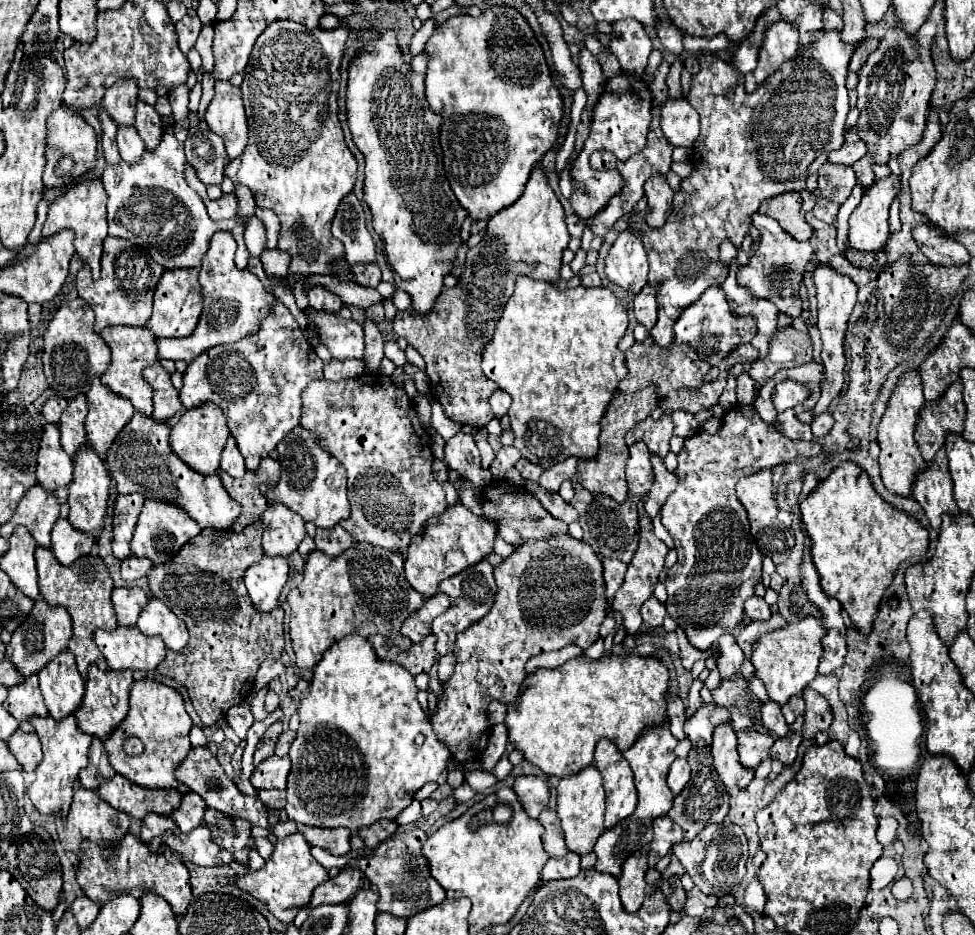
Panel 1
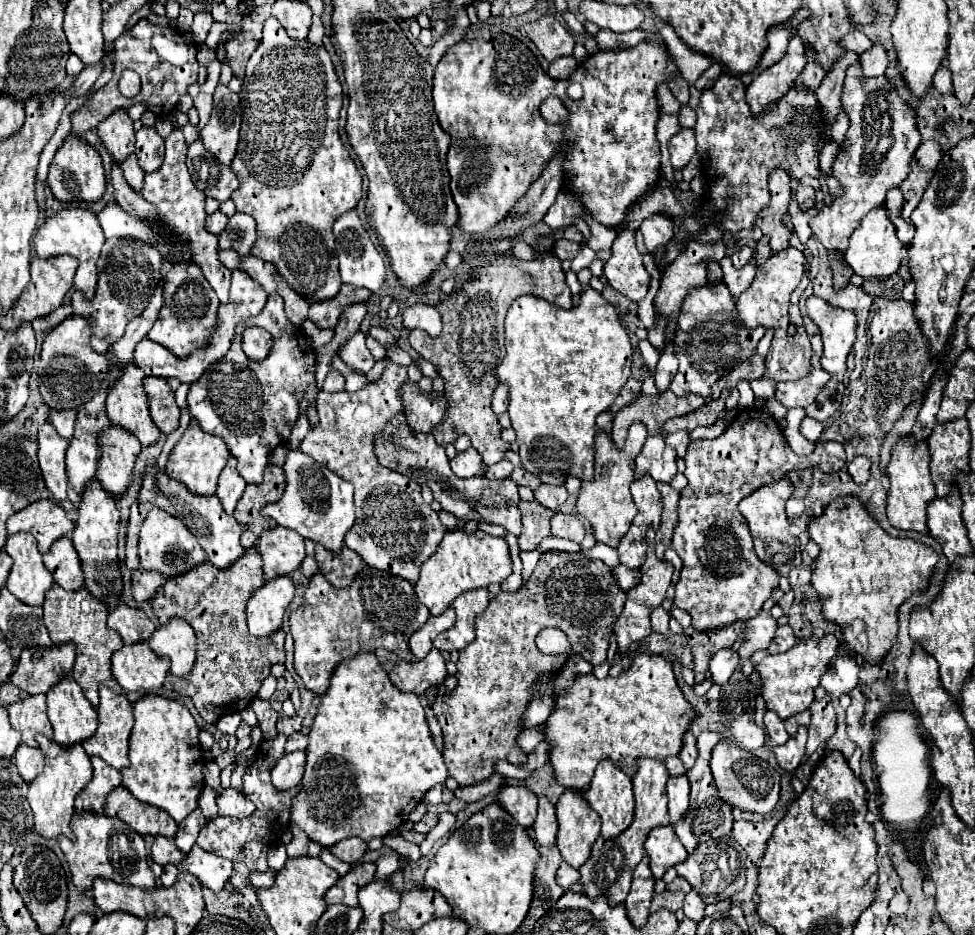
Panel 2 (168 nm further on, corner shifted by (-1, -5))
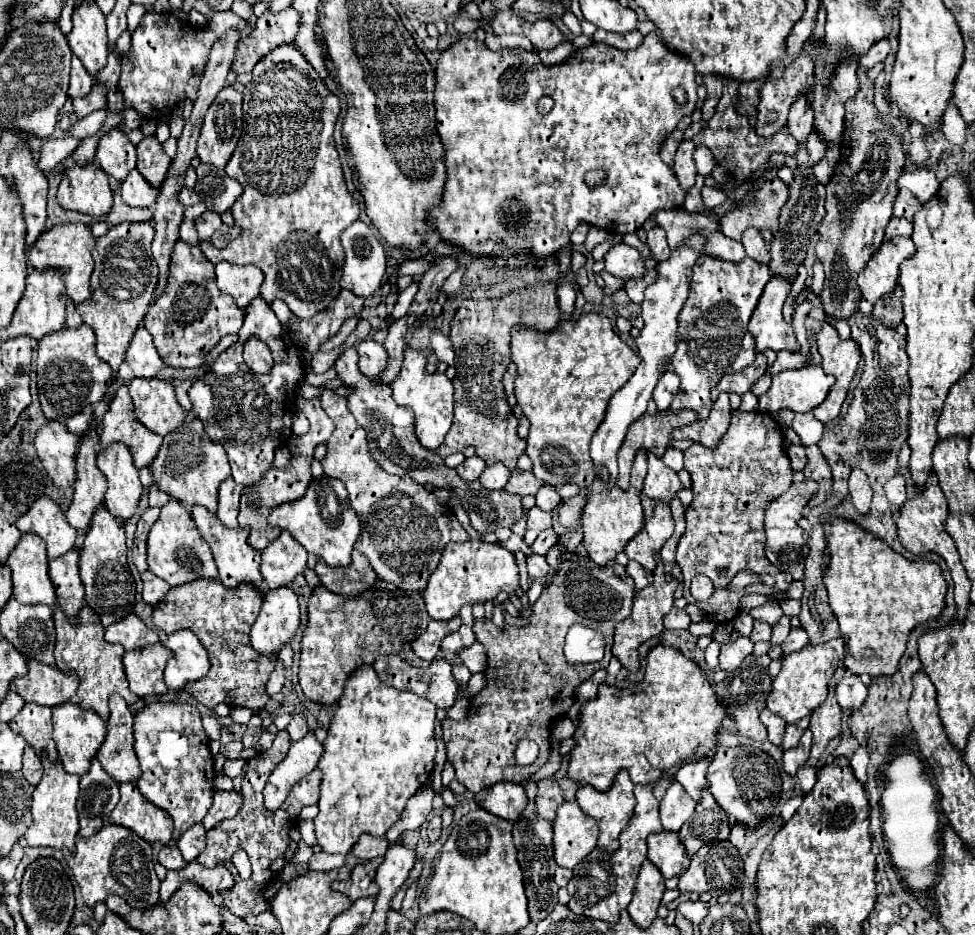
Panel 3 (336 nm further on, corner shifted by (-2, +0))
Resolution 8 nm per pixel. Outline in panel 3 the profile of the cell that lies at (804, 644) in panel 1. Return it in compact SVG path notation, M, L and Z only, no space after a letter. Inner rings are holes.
M841 638L819 644L819 646L805 646L801 652L793 652L785 656L781 672L773 680L773 690L767 698L767 708L775 712L779 718L783 718L787 724L797 724L801 718L809 716L819 704L823 704L823 698L827 698L829 680L833 672L837 670L839 662L845 656L845 642Z

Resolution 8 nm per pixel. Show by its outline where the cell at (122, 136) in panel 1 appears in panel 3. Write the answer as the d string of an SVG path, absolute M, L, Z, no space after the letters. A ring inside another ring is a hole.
M133 170L121 184L121 198L131 208L151 208L155 204L157 190L151 188L137 170Z

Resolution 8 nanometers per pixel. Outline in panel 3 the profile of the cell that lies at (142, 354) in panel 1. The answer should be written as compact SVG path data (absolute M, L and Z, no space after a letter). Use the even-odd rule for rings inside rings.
M123 384L101 420L101 446L107 448L113 442L127 444L127 448L131 448L135 468L141 470L145 466L151 466L161 446L161 440L161 436L151 434L151 430L147 430L143 424L135 420L131 396L127 392L127 386Z

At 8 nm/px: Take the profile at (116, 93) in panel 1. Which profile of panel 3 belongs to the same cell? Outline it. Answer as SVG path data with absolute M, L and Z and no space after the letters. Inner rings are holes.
M115 128L99 142L95 162L107 176L123 182L127 174L137 166L135 146L129 142L127 134Z

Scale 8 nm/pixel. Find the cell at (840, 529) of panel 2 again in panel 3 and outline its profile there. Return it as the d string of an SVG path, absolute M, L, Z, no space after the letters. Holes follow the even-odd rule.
M833 518L825 524L825 536L831 560L823 584L827 588L829 606L839 622L839 628L845 636L849 636L847 656L843 660L845 670L849 670L855 676L891 676L899 668L899 660L907 648L905 642L909 640L909 634L915 628L927 624L929 620L937 620L941 610L945 608L947 582L941 574L941 568L933 562L911 562L903 558L885 542L877 540L873 534L865 532L861 526L849 520Z

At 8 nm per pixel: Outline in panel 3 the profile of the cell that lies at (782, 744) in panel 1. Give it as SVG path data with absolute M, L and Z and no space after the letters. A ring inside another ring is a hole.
M805 730L805 734L803 734L801 740L799 740L799 746L797 746L797 748L791 748L791 750L785 750L785 754L783 754L783 764L785 764L785 772L787 772L787 774L795 776L795 772L807 762L809 752L811 752L811 744L813 744L811 730Z

